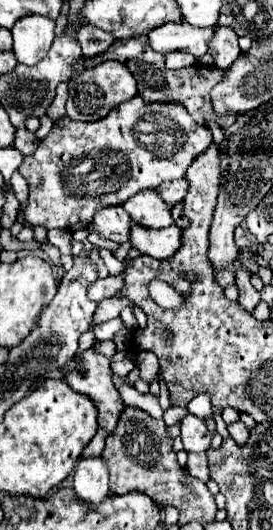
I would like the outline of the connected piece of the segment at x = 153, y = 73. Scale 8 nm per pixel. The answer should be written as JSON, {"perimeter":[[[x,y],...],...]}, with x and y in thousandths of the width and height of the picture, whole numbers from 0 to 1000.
{"perimeter":[[[527,66],[491,70],[491,74],[447,74],[447,77],[418,77],[410,92],[366,100],[366,108],[344,111],[315,111],[315,126],[403,115],[403,111],[432,111],[440,100],[440,115],[476,130],[476,138],[491,142],[498,157],[505,157],[505,183],[520,183],[527,191],[557,191],[557,194],[645,194],[667,198],[718,232],[755,236],[755,228],[784,228],[806,243],[835,243],[872,217],[835,213],[835,217],[791,217],[784,202],[777,202],[777,183],[769,172],[791,157],[806,157],[821,149],[821,130],[799,126],[740,126],[740,123],[703,123],[681,130],[615,130],[601,123],[601,104],[557,96],[542,89],[542,74]]]}

